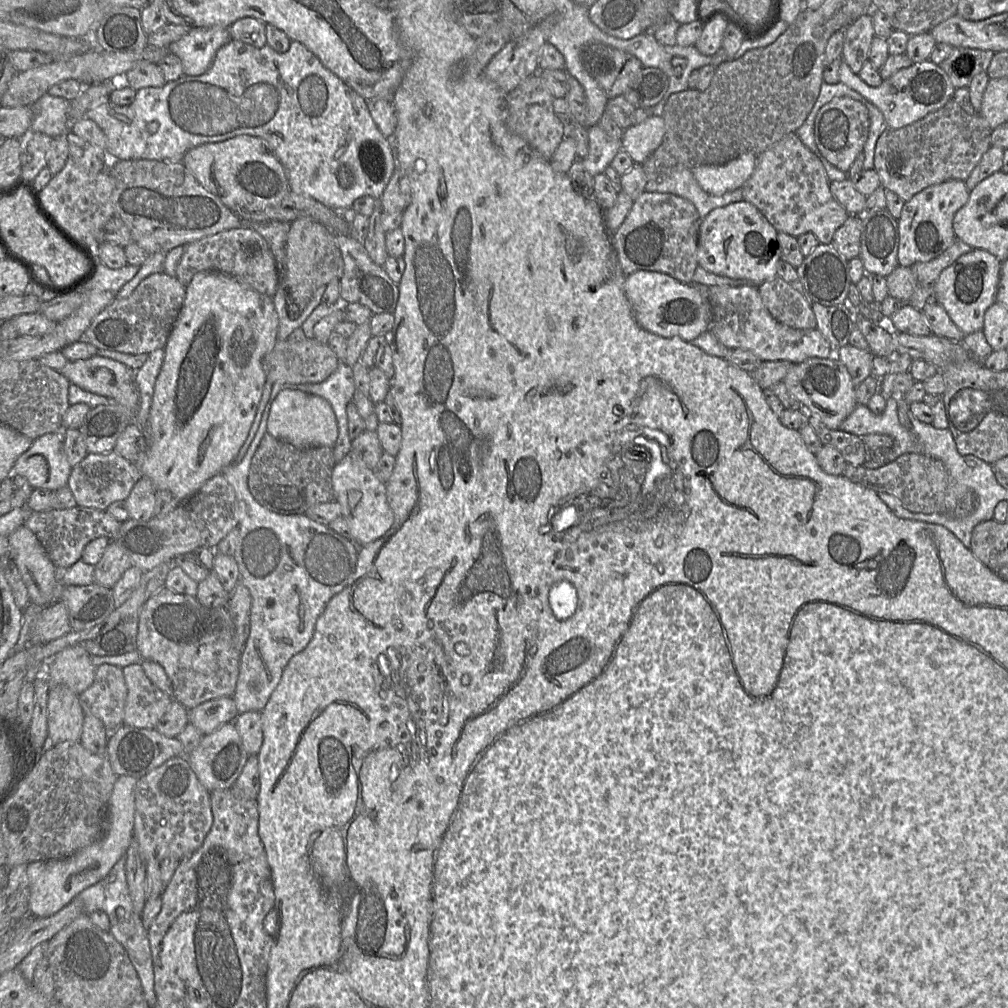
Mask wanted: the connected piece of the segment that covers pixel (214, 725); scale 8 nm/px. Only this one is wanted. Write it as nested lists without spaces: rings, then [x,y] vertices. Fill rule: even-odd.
[[[233,696],[211,699],[188,711],[189,723],[203,735],[212,733],[225,723],[234,722],[239,715]]]

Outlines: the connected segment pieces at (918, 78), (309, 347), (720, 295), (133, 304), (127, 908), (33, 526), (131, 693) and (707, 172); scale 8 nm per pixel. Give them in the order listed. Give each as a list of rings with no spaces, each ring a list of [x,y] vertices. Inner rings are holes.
[[[930,59],[900,69],[890,78],[883,80],[878,87],[872,87],[865,83],[844,60],[839,68],[839,76],[842,83],[874,104],[882,112],[888,127],[894,129],[912,124],[940,109],[953,99],[956,90],[947,73]]]
[[[314,337],[299,342],[278,339],[273,349],[265,355],[263,367],[266,373],[266,382],[272,382],[272,384],[276,382],[319,383],[326,380],[337,369],[340,361],[328,343],[321,343]]]
[[[755,285],[696,286],[703,291],[712,309],[709,331],[727,348],[748,350],[762,362],[785,360],[797,364],[809,358],[832,356],[830,343],[817,328],[799,330],[776,321],[764,306]]]
[[[165,273],[146,277],[126,298],[115,298],[91,322],[84,339],[99,349],[126,354],[149,354],[164,348],[184,303],[186,288]]]
[[[126,854],[116,862],[106,877],[84,889],[75,899],[80,901],[84,912],[88,915],[96,910],[101,910],[107,914],[110,921],[110,934],[126,950],[141,981],[143,1000],[149,1006],[155,1006],[158,1001],[154,990],[154,970],[149,935],[148,930],[142,923],[141,915],[137,915],[133,911],[132,899],[126,880]]]
[[[76,505],[66,509],[31,511],[25,525],[36,535],[55,566],[68,568],[81,559],[90,541],[101,536],[111,541],[116,539],[121,522],[106,510]]]
[[[142,664],[122,668],[127,686],[123,724],[153,729],[168,710],[173,699],[147,677]]]
[[[743,153],[724,164],[698,165],[691,170],[704,191],[721,196],[743,186],[754,171],[757,156]]]

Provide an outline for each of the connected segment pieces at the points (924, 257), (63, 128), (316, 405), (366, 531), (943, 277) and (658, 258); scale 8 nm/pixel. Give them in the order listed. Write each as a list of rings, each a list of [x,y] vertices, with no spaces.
[[[952,179],[929,186],[905,202],[898,219],[900,266],[911,267],[918,262],[928,262],[953,244],[956,240],[953,230],[954,215],[967,203],[969,193],[965,181]]]
[[[44,94],[32,105],[31,131],[41,132],[52,138],[70,131],[70,101],[62,97]]]
[[[285,389],[279,392],[272,404],[267,432],[300,448],[319,446],[334,448],[339,429],[336,415],[326,399],[301,390]]]
[[[350,450],[336,463],[332,473],[332,484],[335,501],[341,505],[342,516],[348,523],[354,543],[358,546],[370,544],[391,529],[394,513],[388,503],[386,484],[354,451]]]
[[[973,248],[945,268],[933,287],[937,302],[944,307],[952,321],[964,333],[983,329],[984,314],[996,301],[1001,261],[984,249]]]
[[[644,191],[620,227],[611,233],[612,245],[627,276],[639,270],[666,273],[683,283],[692,283],[698,266],[697,246],[702,222],[689,200],[672,193]]]

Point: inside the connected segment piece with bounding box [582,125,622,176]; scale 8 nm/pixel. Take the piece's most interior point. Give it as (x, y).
(602, 149)

